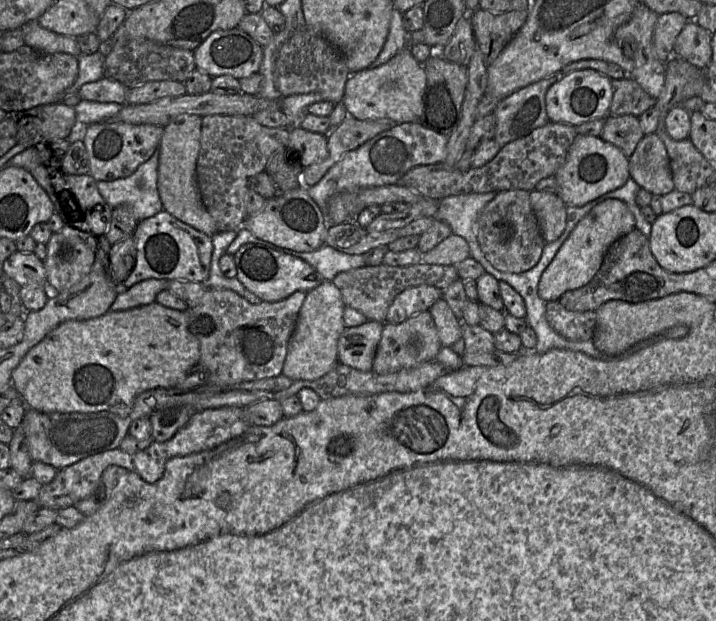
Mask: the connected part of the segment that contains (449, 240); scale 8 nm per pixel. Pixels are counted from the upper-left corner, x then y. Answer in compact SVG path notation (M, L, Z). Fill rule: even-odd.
M451 234L438 245L422 254L421 263L434 265L456 265L470 257L467 241L455 234Z

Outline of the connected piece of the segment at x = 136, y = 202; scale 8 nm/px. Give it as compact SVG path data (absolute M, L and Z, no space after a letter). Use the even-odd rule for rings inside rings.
M159 146L153 155L128 177L97 181L97 187L107 203L115 207L127 204L138 221L163 210L158 192Z

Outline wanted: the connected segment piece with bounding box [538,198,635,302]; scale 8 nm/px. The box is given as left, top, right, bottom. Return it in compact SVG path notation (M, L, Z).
M615 198L594 206L575 226L544 270L538 284L538 295L546 302L559 300L566 292L586 285L600 268L609 247L635 228L635 219L627 205Z

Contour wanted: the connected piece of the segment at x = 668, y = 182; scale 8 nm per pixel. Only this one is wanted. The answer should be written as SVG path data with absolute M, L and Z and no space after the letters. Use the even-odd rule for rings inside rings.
M656 133L642 137L628 163L629 176L640 188L659 196L674 190L669 157Z

